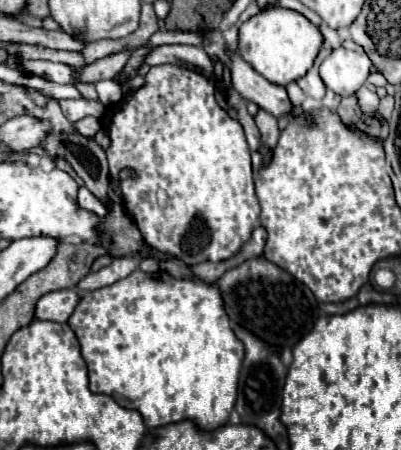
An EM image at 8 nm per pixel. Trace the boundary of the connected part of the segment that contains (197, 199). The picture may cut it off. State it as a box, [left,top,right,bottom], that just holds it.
[103,64,259,266]

